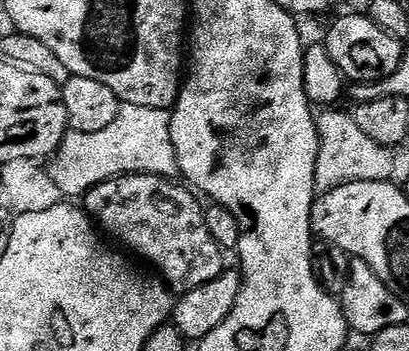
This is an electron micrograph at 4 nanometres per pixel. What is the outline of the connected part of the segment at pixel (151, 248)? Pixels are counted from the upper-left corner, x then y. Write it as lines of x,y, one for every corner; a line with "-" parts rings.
126,173
89,189
84,194
84,208
103,234
111,233
120,244
143,257
154,268
151,270
181,295
196,291
196,287
222,273
224,251
208,232
203,202
198,202
199,198
185,184
178,183
152,173

